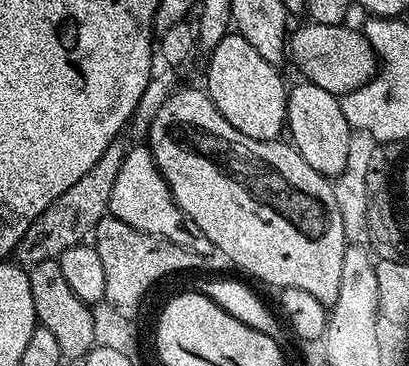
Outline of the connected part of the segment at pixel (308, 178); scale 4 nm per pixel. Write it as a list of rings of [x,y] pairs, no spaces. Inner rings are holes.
[[[181,87],[173,92],[167,99],[167,103],[163,103],[163,107],[159,107],[159,115],[155,115],[155,123],[151,123],[149,128],[147,147],[163,175],[163,179],[168,183],[175,203],[193,222],[198,233],[207,235],[207,239],[211,239],[213,248],[218,254],[222,253],[231,264],[238,265],[243,272],[250,273],[251,276],[258,277],[261,281],[278,281],[281,289],[307,291],[307,295],[315,295],[318,303],[326,307],[335,304],[339,299],[339,283],[343,279],[343,255],[347,248],[347,240],[344,233],[343,216],[339,213],[338,204],[335,203],[334,182],[330,178],[324,177],[319,171],[315,171],[315,167],[311,167],[311,163],[307,163],[307,159],[303,159],[303,155],[299,155],[299,151],[294,149],[292,144],[281,139],[276,141],[251,139],[247,135],[243,135],[243,131],[235,131],[235,127],[231,127],[231,123],[227,123],[227,119],[223,119],[223,115],[219,115],[219,107],[215,107],[215,103],[209,98],[208,92],[204,88],[183,89]]]

